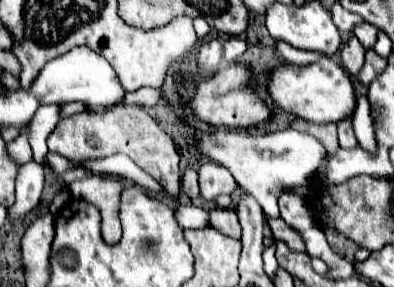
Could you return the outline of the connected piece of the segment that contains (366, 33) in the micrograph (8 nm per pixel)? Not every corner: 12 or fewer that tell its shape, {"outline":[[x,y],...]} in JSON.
{"outline":[[363,23],[353,33],[367,51],[377,41],[377,29]]}

